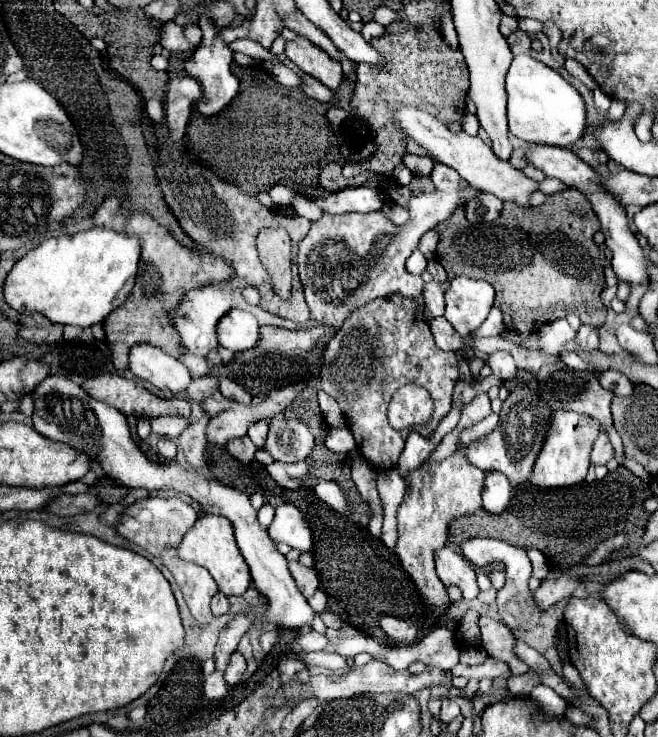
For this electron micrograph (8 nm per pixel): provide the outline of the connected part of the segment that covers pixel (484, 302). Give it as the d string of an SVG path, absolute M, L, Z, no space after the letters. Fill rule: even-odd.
M456 277L446 291L444 317L462 337L468 337L484 323L492 305L494 287L488 281Z

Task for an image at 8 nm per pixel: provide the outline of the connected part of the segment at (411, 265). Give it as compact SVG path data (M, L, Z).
M414 251L406 262L406 268L414 275L422 275L426 271L426 257L420 251Z

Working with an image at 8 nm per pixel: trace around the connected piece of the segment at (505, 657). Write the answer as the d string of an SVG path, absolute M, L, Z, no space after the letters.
M480 617L478 625L480 625L481 646L490 657L504 661L514 675L528 671L528 665L514 653L516 637L512 635L506 623L492 617Z

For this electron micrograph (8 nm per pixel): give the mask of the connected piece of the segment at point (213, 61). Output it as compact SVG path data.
M208 17L200 19L200 29L204 33L202 45L195 49L192 57L186 61L186 73L190 77L194 77L200 87L202 87L202 97L198 99L198 111L202 115L216 115L218 111L222 111L238 93L238 79L230 73L230 65L232 65L232 51L228 49L228 45L224 41L218 39L218 27L208 23Z

